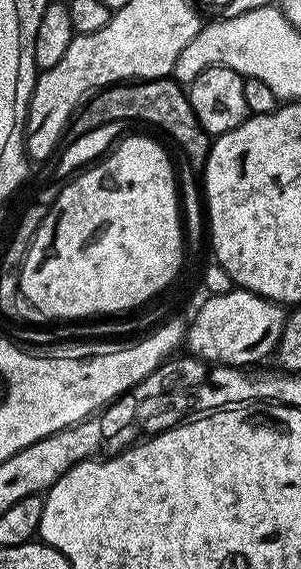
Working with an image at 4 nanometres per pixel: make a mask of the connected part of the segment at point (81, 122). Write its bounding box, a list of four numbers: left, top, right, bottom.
[65,78,213,170]

